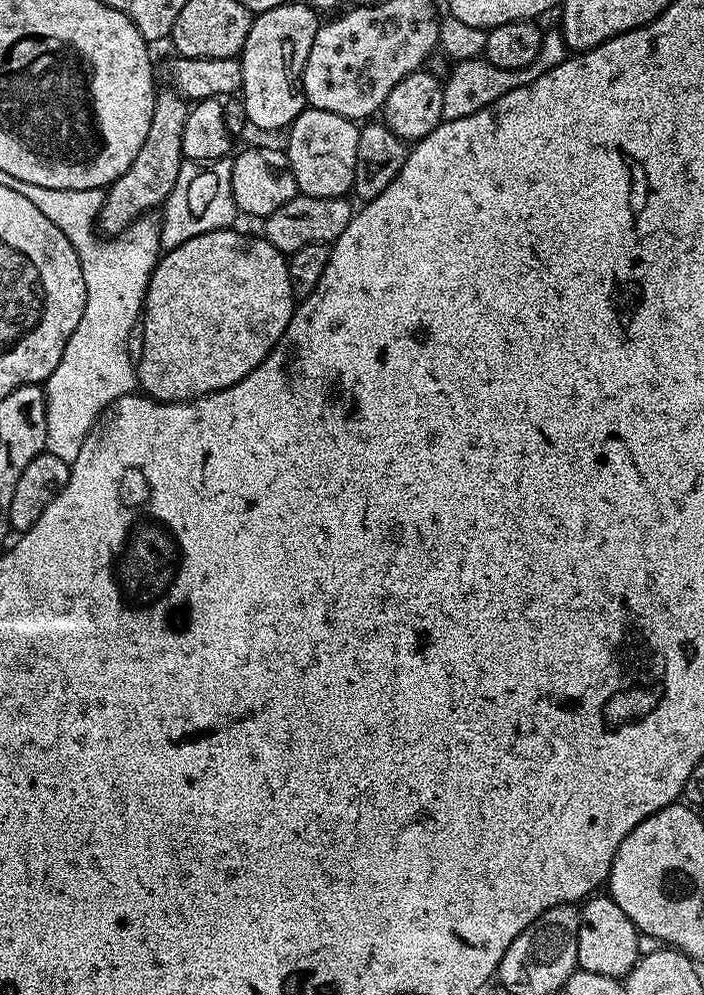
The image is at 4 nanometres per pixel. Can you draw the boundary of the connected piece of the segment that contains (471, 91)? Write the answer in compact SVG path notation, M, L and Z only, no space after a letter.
M550 30L544 32L544 41L540 47L538 58L530 62L530 66L519 68L518 70L506 70L505 68L494 68L492 63L483 58L474 60L462 60L451 65L446 79L443 81L444 89L442 90L442 114L444 120L453 120L454 118L466 118L470 114L478 114L490 102L498 102L502 94L510 94L510 90L518 90L518 86L526 86L546 70L558 66L562 61L568 59L570 49L564 42L564 35L559 30Z

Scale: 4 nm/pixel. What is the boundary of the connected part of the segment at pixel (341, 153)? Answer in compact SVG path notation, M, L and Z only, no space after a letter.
M305 107L287 129L288 161L294 170L297 193L310 198L347 197L352 192L354 166L358 154L360 128L357 121L347 120L342 114L330 110Z

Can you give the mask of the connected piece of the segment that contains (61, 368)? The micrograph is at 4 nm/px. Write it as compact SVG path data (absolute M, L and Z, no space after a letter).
M16 178L8 180L10 184L10 190L30 198L70 238L70 246L74 246L80 259L82 278L86 278L86 310L82 310L82 322L70 334L70 342L66 342L54 374L42 385L46 402L46 450L71 465L97 418L118 398L133 395L137 387L136 364L133 353L132 356L128 353L128 339L135 328L137 331L144 295L162 255L160 225L155 219L141 218L125 232L101 238L98 221L105 189L50 190L50 186L33 186L31 182L16 184Z

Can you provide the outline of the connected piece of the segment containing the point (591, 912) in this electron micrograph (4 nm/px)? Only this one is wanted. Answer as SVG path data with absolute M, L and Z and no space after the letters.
M593 894L583 901L580 908L578 958L576 959L580 970L617 978L627 977L642 955L640 940L642 941L642 936L637 932L634 922L630 922L630 918L622 914L622 906L618 906L618 902L614 902L611 896Z

